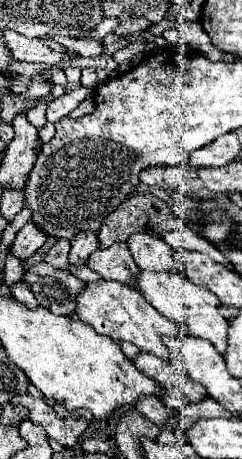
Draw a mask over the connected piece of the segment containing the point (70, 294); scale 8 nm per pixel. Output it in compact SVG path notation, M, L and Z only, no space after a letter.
M41 260L25 274L25 280L41 306L57 316L75 316L77 294L85 284L73 274L67 270L55 270Z

